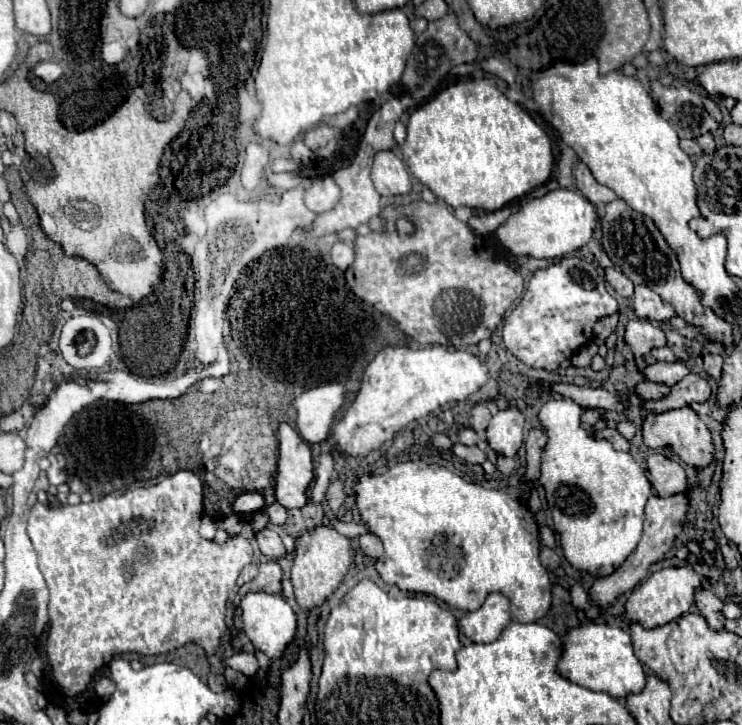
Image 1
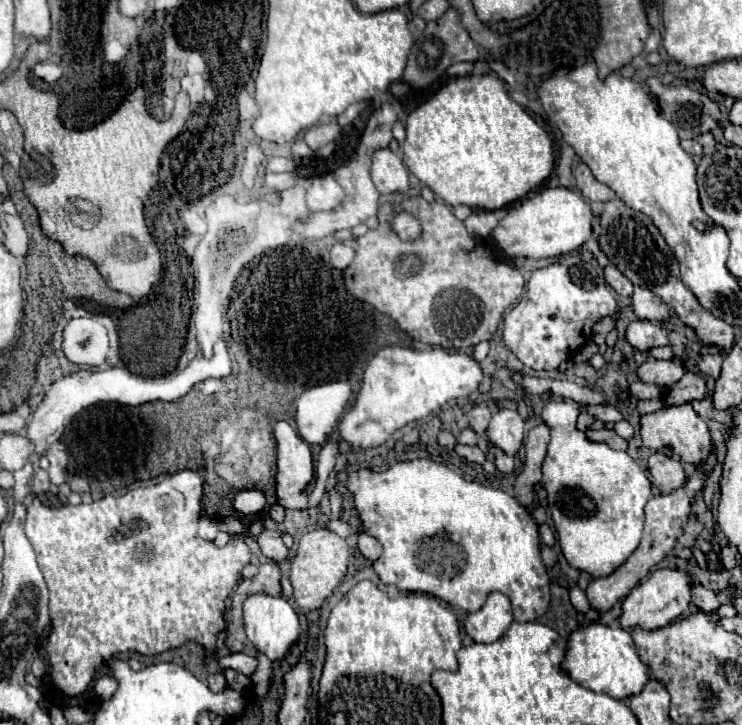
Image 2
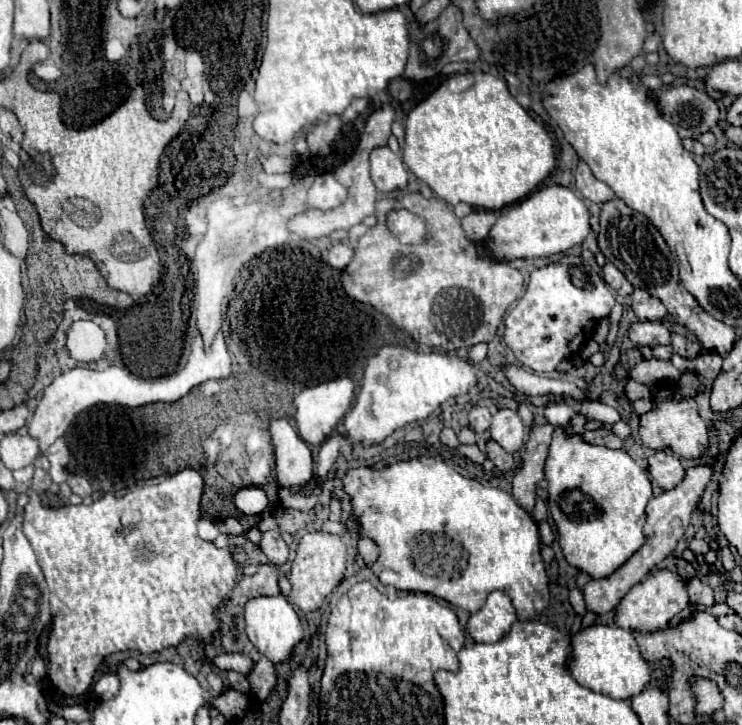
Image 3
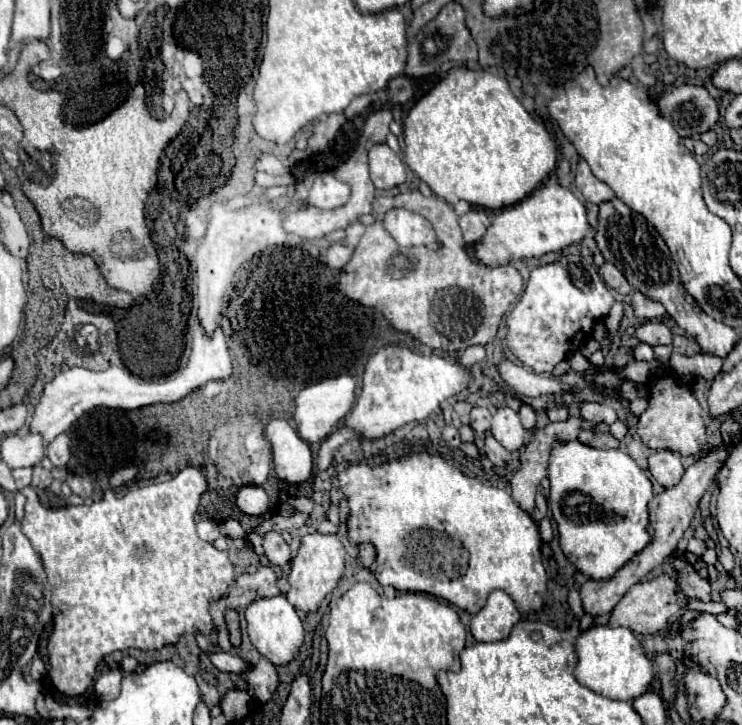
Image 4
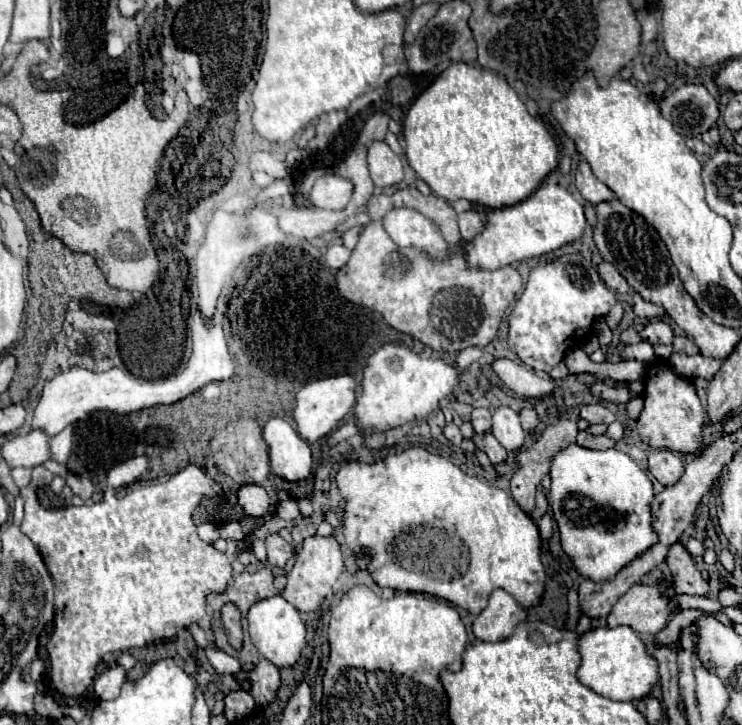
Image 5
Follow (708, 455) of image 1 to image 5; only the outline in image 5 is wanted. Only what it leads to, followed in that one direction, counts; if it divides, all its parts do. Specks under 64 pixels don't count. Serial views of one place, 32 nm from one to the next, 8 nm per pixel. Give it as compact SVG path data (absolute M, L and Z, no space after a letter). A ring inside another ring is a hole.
M654 360L644 380L644 410L638 418L638 434L650 448L670 448L680 454L694 454L704 444L704 410L694 384L674 372L668 362Z

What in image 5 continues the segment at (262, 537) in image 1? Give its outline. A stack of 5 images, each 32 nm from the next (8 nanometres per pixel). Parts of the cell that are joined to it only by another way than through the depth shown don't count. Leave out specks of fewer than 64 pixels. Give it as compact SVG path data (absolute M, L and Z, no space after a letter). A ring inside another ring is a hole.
M268 534L268 538L266 538L266 552L268 552L270 566L284 568L288 558L292 556L292 546L280 534Z

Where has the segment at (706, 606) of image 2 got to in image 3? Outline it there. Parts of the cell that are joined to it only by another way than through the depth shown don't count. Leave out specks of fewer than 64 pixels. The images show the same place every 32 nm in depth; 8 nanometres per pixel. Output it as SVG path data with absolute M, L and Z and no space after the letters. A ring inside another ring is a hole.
M698 578L688 580L688 594L690 594L692 604L702 604L702 606L714 606L716 604L712 588Z

